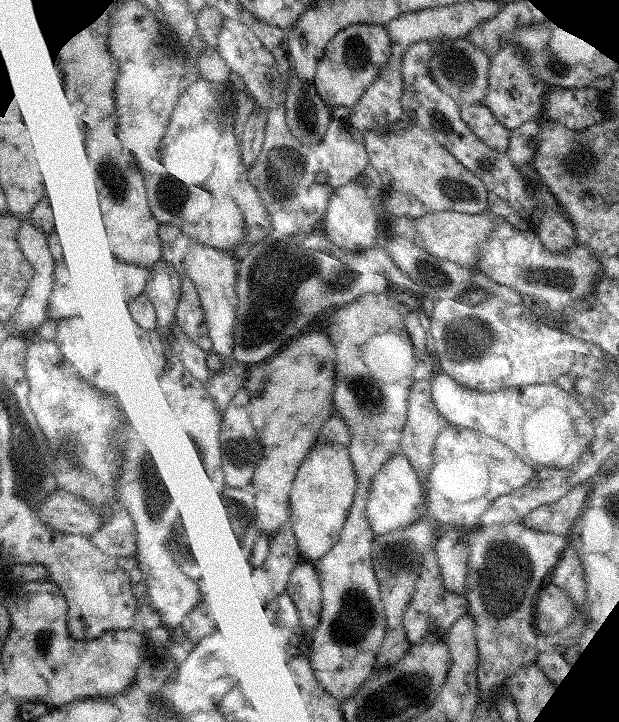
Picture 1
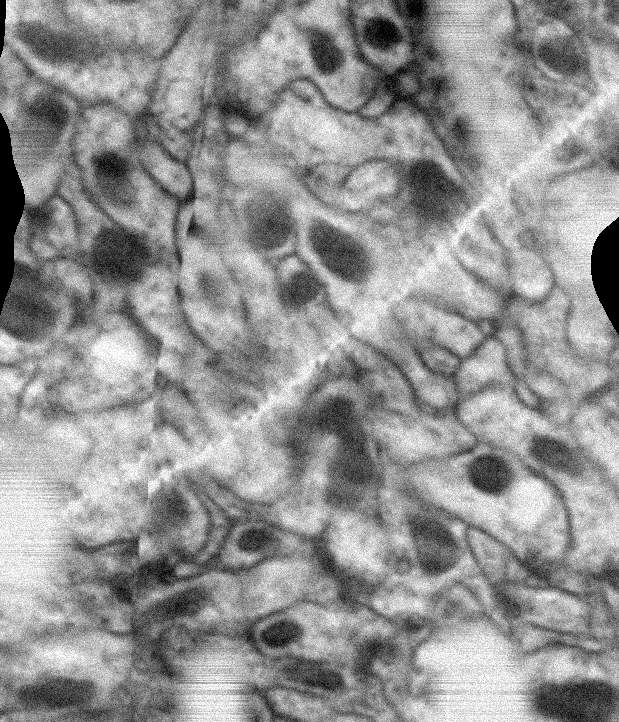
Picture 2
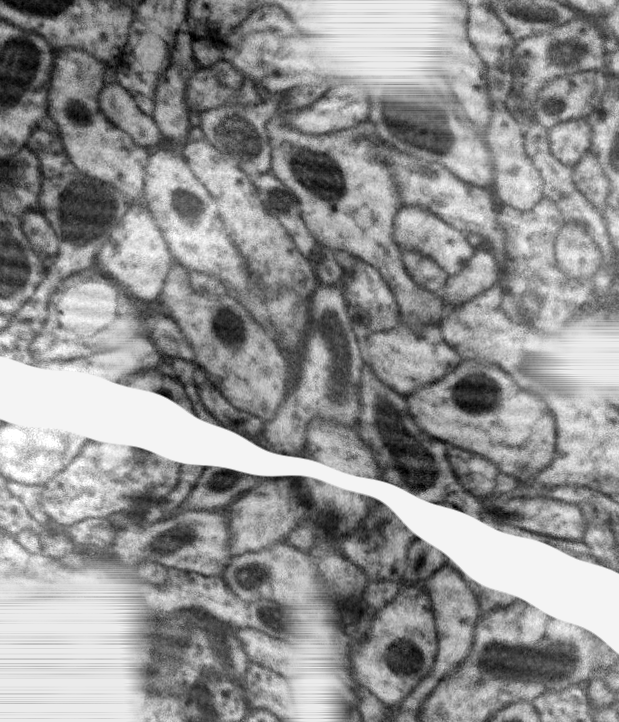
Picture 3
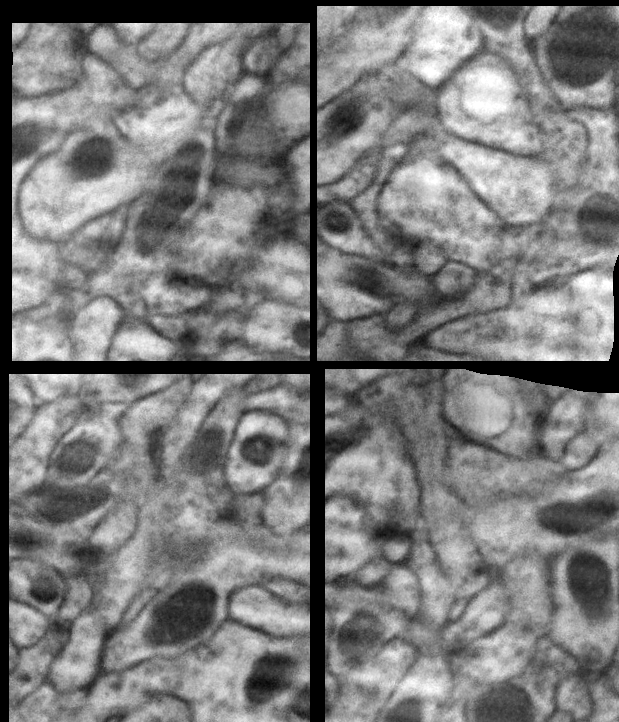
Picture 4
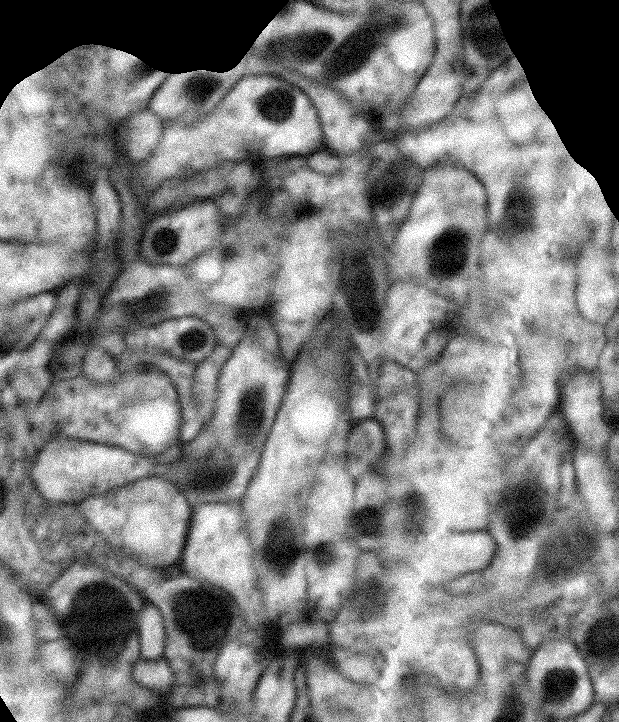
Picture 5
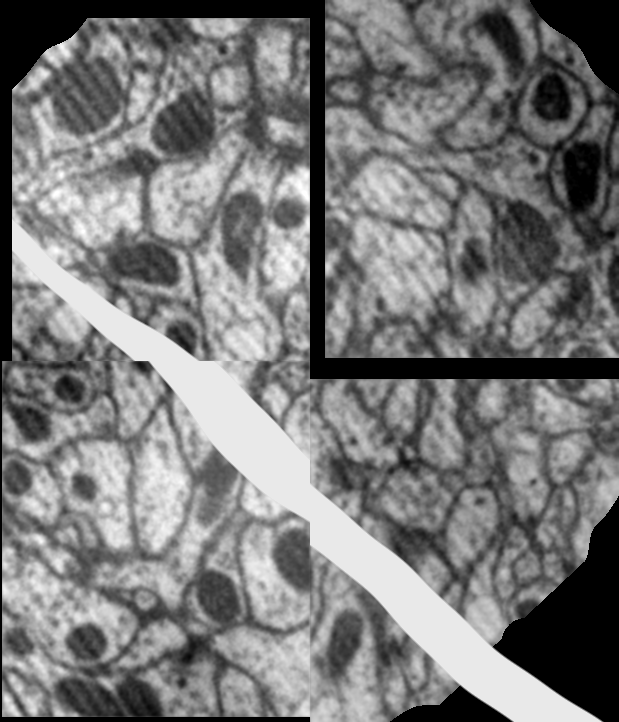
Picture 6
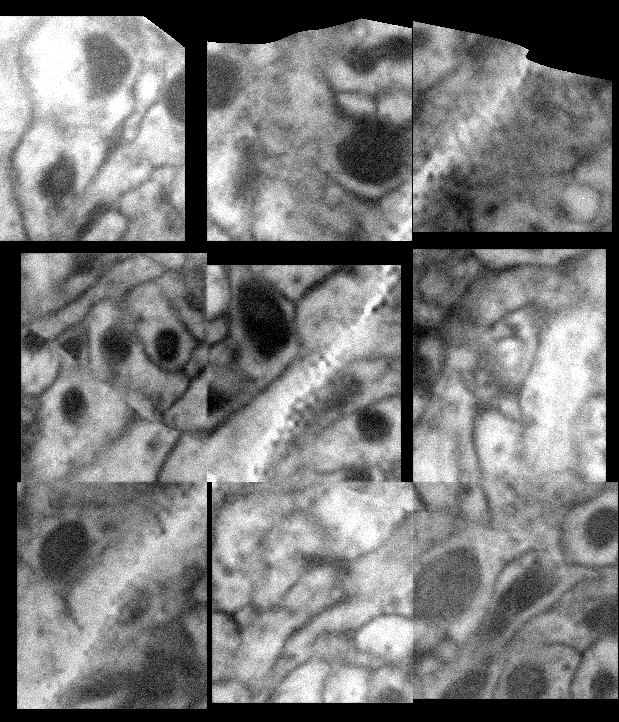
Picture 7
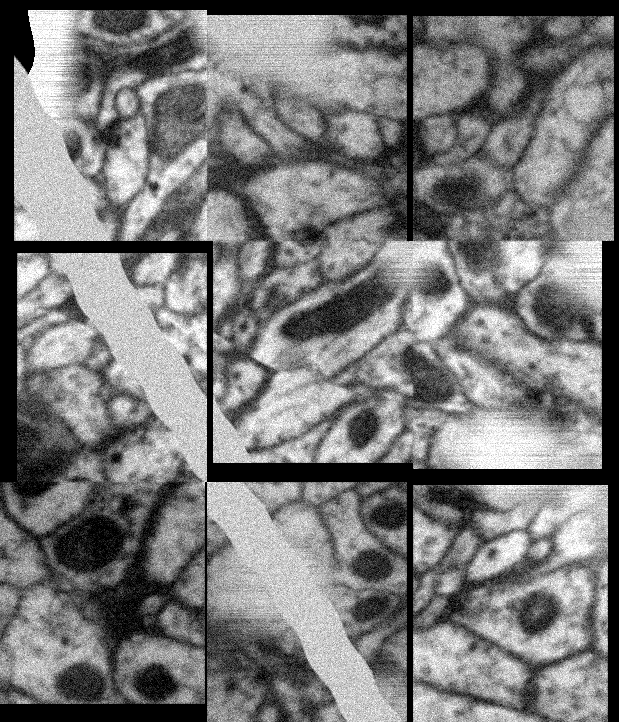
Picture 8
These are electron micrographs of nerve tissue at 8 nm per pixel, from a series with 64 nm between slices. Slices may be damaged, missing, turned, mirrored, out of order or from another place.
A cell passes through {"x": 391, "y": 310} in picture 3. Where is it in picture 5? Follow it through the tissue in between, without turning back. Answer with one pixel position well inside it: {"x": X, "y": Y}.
{"x": 397, "y": 404}

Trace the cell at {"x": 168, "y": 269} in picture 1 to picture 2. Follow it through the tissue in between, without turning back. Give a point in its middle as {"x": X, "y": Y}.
{"x": 366, "y": 285}

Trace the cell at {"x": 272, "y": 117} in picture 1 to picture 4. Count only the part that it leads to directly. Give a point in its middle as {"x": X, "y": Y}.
{"x": 148, "y": 256}

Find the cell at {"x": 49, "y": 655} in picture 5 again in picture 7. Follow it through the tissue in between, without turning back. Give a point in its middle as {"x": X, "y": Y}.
{"x": 397, "y": 105}

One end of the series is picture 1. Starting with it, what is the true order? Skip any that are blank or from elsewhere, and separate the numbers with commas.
1, 2, 3, 4, 5, 6, 7, 8

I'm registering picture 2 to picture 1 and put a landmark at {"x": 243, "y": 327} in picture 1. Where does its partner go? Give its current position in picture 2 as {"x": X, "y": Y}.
{"x": 343, "y": 415}

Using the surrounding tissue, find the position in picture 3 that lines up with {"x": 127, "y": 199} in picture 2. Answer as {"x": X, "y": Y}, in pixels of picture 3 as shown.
{"x": 95, "y": 151}

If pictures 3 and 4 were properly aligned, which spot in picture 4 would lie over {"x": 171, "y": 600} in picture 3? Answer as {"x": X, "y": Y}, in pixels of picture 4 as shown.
{"x": 378, "y": 351}

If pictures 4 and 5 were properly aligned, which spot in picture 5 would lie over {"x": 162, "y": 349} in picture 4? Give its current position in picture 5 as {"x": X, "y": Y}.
{"x": 274, "y": 145}

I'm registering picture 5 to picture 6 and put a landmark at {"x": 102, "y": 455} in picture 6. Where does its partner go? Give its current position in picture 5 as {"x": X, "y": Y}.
{"x": 240, "y": 289}

